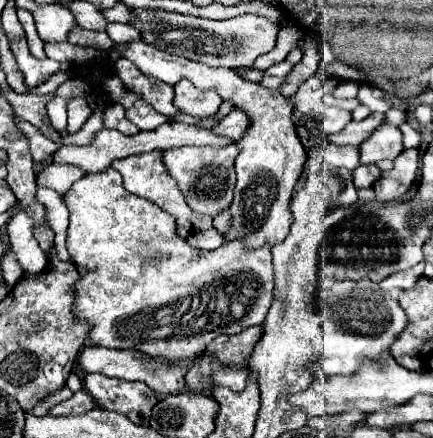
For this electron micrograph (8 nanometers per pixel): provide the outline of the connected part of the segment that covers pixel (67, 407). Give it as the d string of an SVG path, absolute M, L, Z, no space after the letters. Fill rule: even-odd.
M80 390L80 392L76 392L70 400L64 400L64 402L60 402L60 404L56 404L56 406L50 410L50 414L52 414L52 416L72 416L72 414L86 414L86 412L90 412L92 408L94 408L92 396L90 396L88 392L84 392L84 390Z

